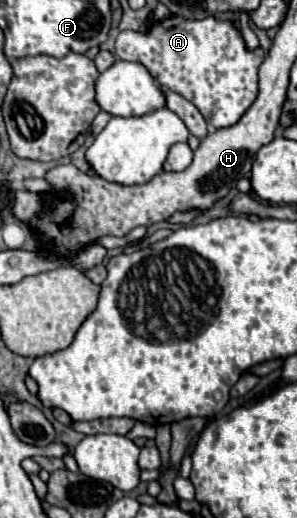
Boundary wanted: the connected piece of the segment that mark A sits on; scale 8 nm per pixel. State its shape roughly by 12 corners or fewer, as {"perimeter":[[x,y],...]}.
{"perimeter":[[178,16],[116,38],[190,100],[234,126],[258,94],[260,48],[234,24]]}

